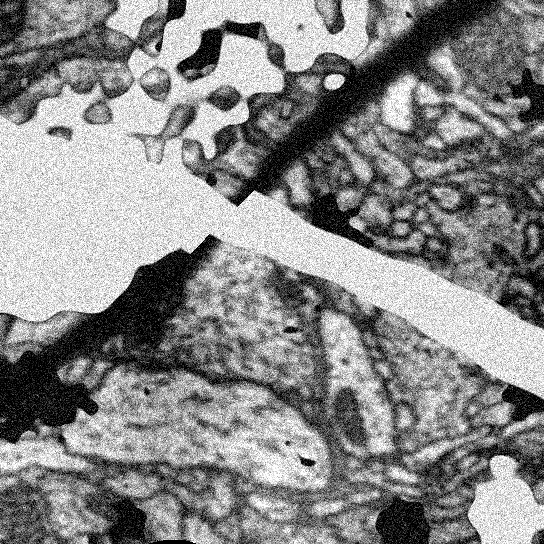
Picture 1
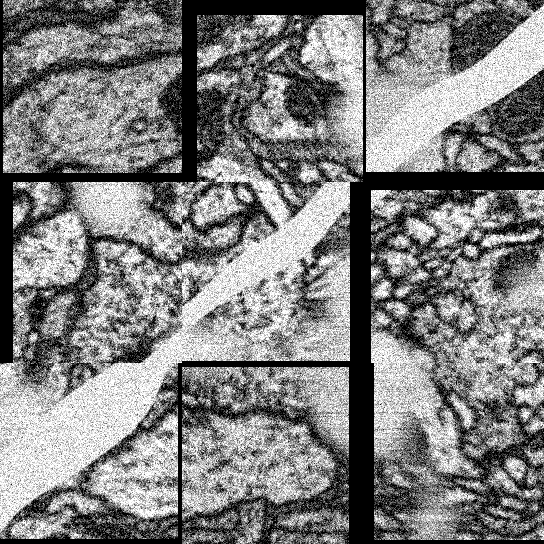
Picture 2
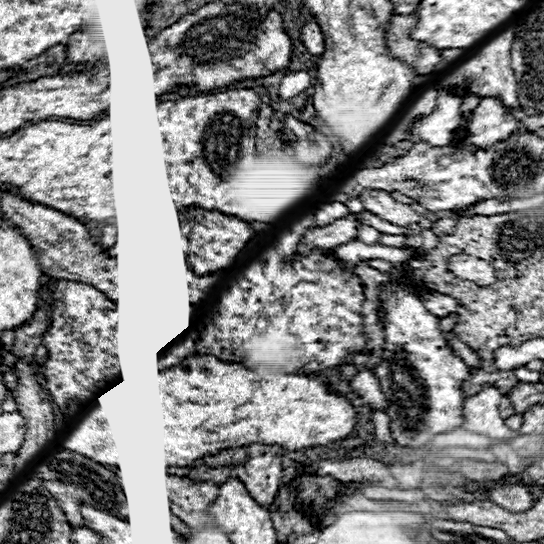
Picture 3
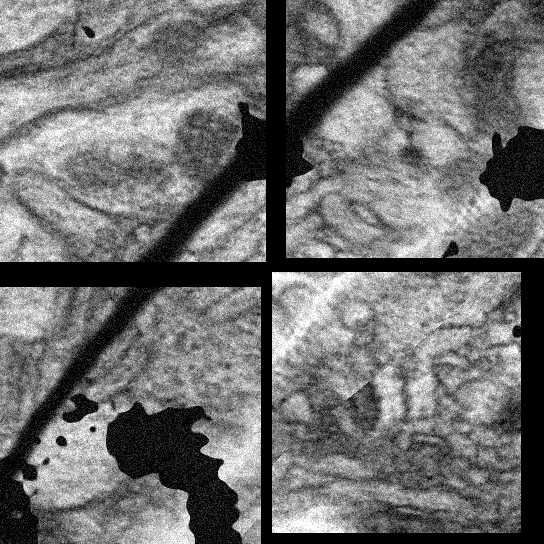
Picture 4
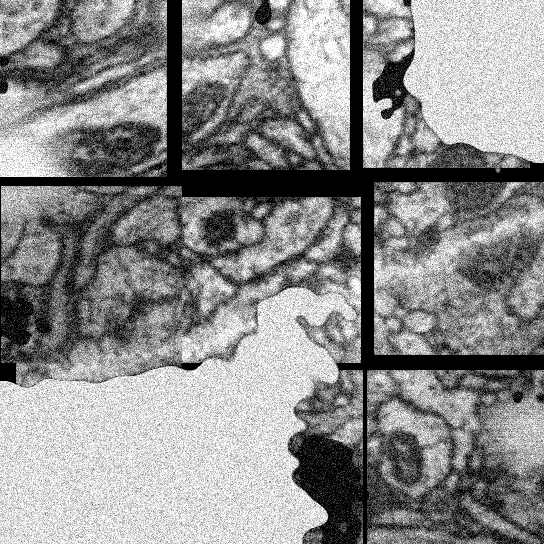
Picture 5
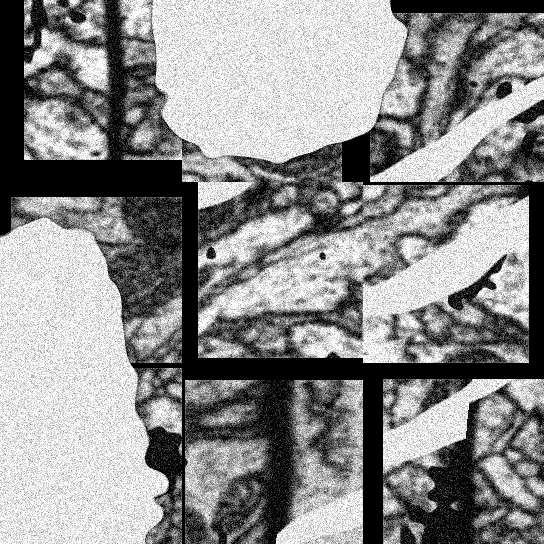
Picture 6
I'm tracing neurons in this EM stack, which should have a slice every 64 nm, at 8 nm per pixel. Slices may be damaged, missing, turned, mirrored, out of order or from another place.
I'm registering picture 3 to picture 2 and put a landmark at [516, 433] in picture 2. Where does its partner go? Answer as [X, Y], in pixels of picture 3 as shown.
[521, 379]

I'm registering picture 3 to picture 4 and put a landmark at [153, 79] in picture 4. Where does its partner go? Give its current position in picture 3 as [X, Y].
[188, 75]

